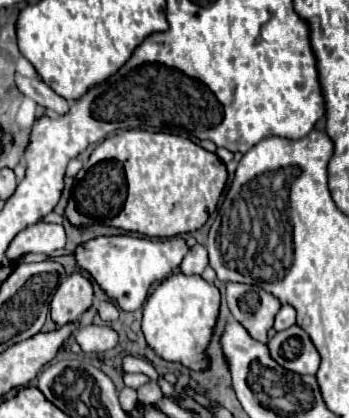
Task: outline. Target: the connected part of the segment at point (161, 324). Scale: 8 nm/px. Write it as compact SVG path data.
M174 272L148 296L142 316L142 332L148 346L166 362L178 362L188 370L204 372L210 366L206 354L220 314L220 292L200 276Z

